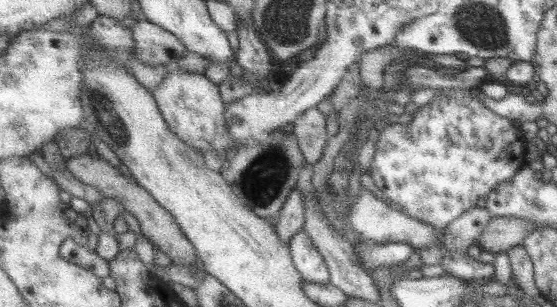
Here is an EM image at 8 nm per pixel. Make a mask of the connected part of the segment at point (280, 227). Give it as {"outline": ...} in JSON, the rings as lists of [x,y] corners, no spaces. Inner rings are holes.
{"outline":[[[296,187],[290,193],[281,210],[276,229],[277,233],[281,235],[281,239],[287,244],[291,241],[291,237],[295,237],[297,231],[304,229],[305,218],[307,218],[306,203],[303,191],[299,187]]]}

